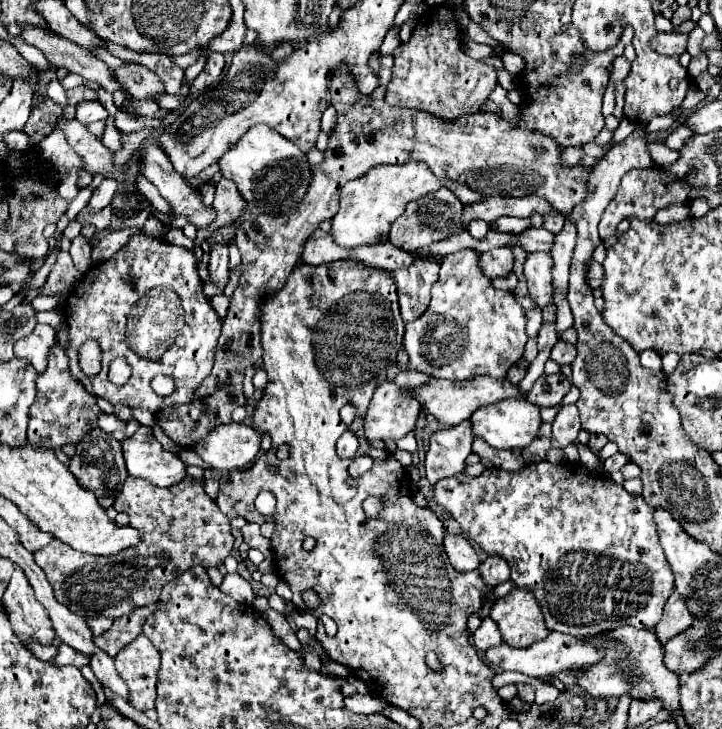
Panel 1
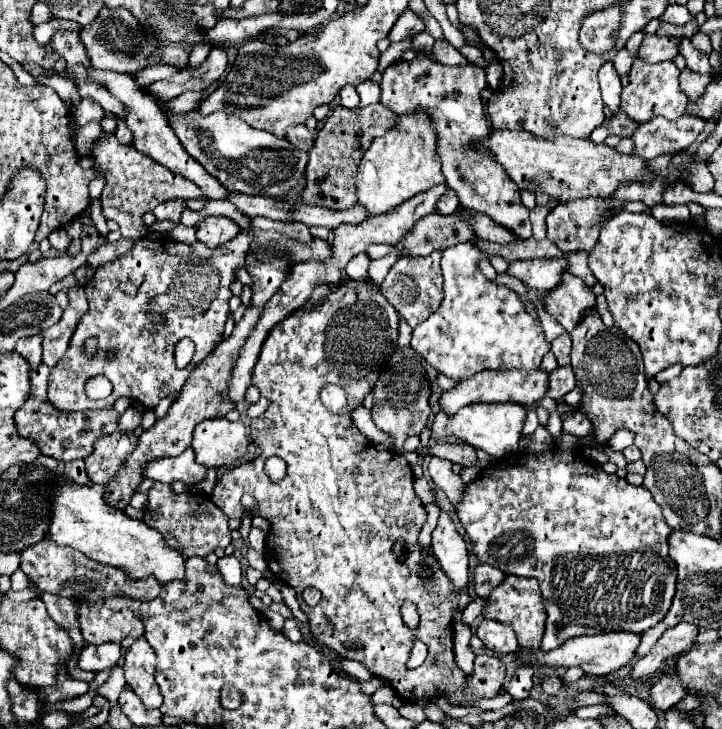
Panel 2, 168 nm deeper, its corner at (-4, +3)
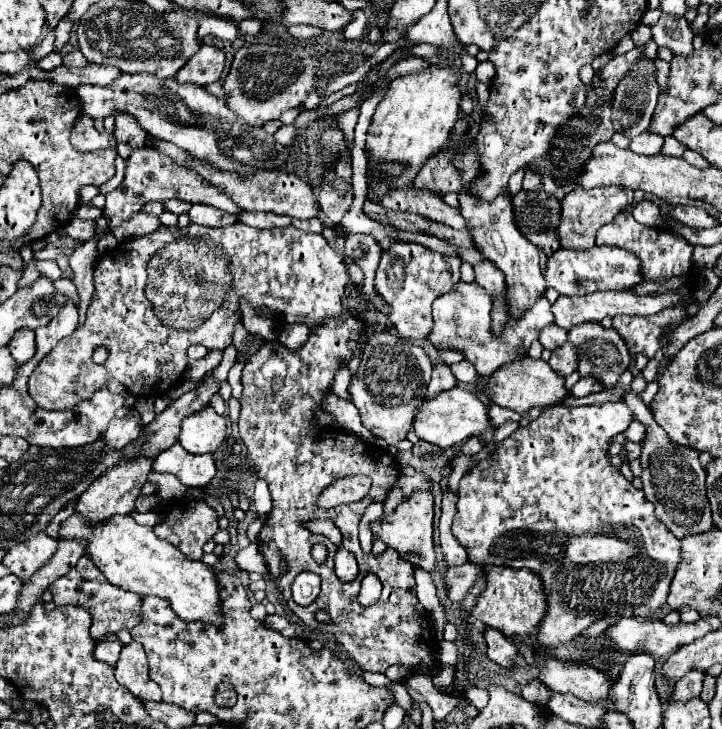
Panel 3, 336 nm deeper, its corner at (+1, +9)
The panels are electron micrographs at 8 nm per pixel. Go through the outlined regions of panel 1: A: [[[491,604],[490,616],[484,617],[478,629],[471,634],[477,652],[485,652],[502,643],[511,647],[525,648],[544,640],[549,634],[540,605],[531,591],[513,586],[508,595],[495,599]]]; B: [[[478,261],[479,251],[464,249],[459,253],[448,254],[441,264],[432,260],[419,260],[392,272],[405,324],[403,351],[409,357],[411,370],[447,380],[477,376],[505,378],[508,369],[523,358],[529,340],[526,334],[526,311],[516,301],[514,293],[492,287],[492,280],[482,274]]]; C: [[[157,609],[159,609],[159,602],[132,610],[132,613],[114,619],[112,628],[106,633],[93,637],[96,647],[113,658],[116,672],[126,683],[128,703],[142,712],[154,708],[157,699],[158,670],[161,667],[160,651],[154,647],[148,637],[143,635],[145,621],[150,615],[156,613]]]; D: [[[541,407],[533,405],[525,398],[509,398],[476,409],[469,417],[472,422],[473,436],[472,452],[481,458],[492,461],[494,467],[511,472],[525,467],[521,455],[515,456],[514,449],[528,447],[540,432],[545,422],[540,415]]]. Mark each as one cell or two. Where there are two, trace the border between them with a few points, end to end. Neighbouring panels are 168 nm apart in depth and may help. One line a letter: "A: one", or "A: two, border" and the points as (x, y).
A: two, border (489, 617), (501, 634), (503, 642)
B: two, border (440, 264), (438, 276), (430, 287), (430, 297), (425, 310), (415, 319), (405, 324)
C: two, border (142, 634), (128, 642), (113, 658)
D: two, border (475, 437), (481, 436), (495, 448), (509, 449), (511, 451)

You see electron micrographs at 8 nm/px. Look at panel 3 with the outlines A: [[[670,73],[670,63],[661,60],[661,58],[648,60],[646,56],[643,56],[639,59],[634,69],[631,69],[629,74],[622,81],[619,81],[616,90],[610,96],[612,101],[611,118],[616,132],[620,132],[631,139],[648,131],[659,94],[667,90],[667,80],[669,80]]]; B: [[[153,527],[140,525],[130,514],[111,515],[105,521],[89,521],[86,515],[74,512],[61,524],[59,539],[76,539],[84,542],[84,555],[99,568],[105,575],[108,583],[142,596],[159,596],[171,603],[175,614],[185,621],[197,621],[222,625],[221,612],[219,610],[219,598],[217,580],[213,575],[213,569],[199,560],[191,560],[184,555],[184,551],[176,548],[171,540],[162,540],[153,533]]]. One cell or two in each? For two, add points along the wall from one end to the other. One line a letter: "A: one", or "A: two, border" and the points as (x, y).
A: two, border (654, 60), (655, 81), (660, 91)
B: one

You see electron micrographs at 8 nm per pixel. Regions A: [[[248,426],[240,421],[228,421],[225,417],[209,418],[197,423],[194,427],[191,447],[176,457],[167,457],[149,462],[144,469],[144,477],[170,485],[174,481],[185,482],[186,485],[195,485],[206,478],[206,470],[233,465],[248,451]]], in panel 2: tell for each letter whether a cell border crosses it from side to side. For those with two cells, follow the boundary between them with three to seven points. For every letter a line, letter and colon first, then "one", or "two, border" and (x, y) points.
A: two, border (191, 446), (194, 458), (206, 469)

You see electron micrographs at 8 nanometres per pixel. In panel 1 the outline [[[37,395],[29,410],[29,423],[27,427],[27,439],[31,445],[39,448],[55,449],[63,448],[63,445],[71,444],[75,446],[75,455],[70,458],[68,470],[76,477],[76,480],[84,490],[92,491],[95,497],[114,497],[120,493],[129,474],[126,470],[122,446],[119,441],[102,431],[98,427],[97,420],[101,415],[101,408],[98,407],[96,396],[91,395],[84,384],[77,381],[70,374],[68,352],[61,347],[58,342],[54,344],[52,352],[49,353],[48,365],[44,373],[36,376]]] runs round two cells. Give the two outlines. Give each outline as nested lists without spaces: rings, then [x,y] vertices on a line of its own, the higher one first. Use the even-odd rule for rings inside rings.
[[[58,342],[49,353],[44,373],[36,376],[36,387],[37,395],[29,410],[26,430],[31,445],[55,450],[67,444],[75,446],[83,440],[83,436],[98,427],[97,420],[101,415],[101,408],[98,407],[96,396],[91,395],[84,384],[70,374],[68,352]]]
[[[95,427],[92,432],[83,436],[83,440],[75,445],[75,455],[70,458],[68,470],[76,477],[76,480],[84,490],[92,491],[95,497],[114,497],[120,493],[129,474],[126,470],[122,446],[119,441]]]

